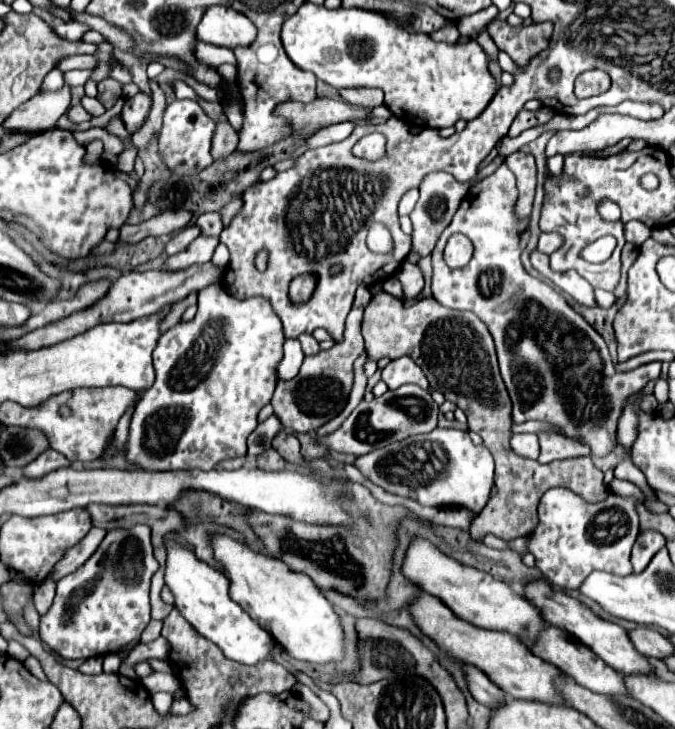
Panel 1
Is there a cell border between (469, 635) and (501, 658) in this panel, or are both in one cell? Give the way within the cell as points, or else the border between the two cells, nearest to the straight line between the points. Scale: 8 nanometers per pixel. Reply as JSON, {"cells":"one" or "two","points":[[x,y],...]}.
{"cells":"one","points":[[483,647]]}

